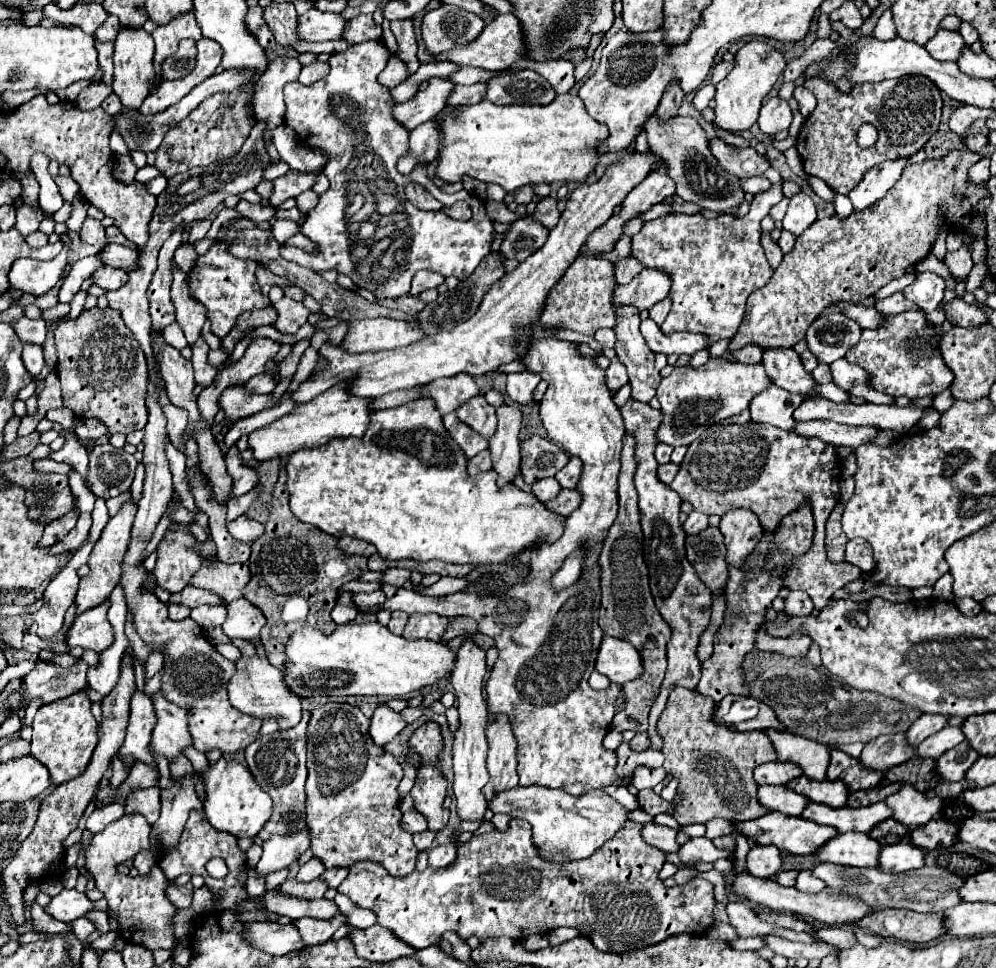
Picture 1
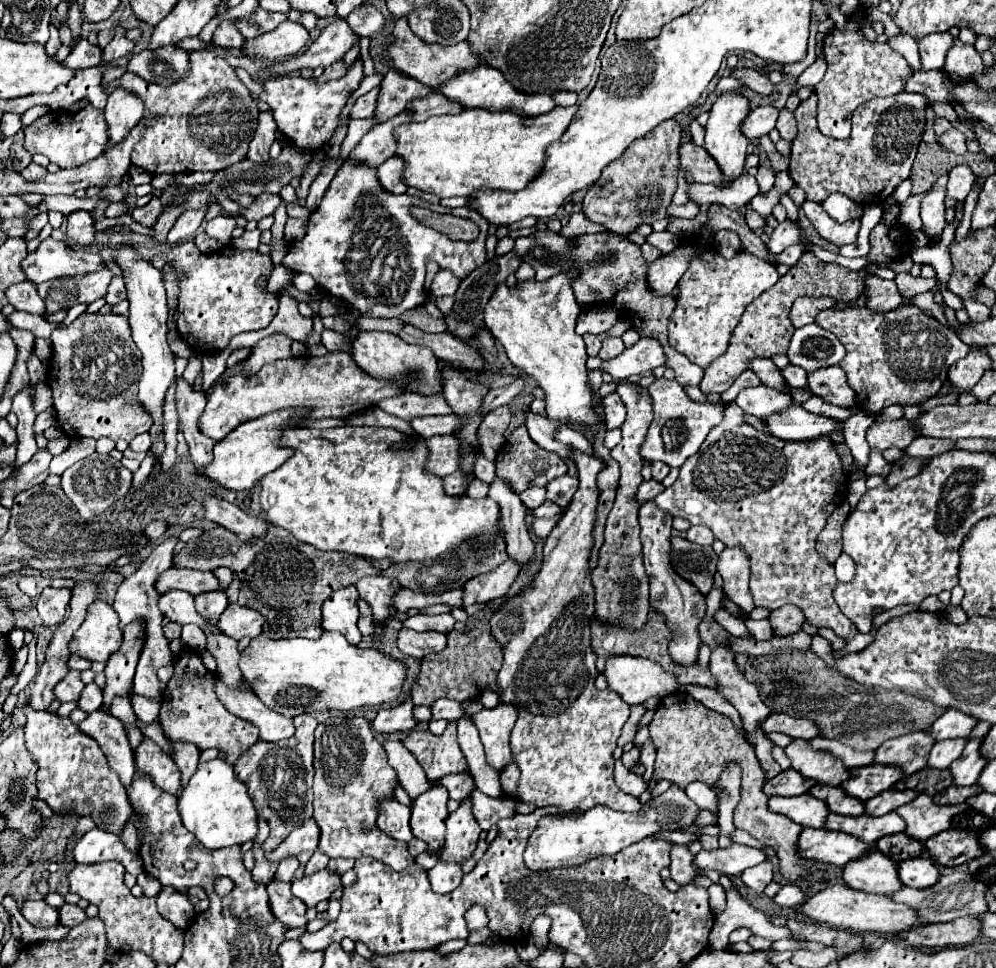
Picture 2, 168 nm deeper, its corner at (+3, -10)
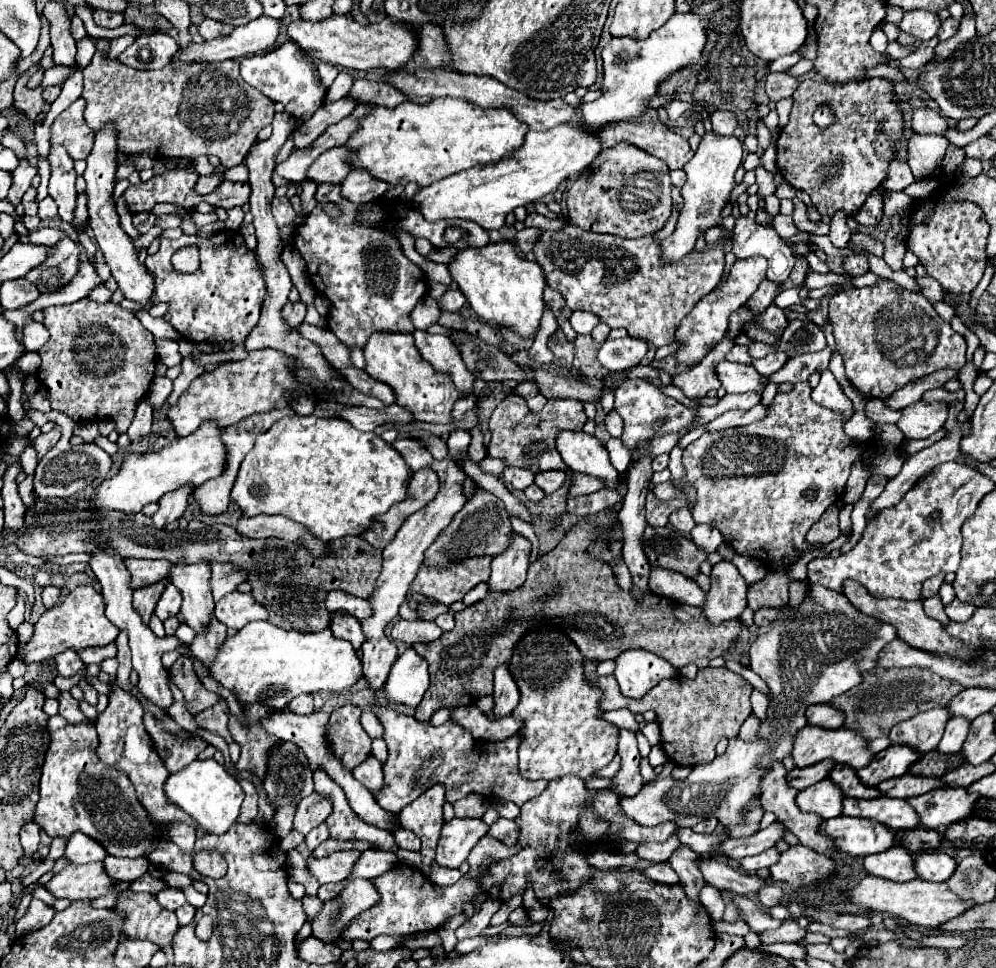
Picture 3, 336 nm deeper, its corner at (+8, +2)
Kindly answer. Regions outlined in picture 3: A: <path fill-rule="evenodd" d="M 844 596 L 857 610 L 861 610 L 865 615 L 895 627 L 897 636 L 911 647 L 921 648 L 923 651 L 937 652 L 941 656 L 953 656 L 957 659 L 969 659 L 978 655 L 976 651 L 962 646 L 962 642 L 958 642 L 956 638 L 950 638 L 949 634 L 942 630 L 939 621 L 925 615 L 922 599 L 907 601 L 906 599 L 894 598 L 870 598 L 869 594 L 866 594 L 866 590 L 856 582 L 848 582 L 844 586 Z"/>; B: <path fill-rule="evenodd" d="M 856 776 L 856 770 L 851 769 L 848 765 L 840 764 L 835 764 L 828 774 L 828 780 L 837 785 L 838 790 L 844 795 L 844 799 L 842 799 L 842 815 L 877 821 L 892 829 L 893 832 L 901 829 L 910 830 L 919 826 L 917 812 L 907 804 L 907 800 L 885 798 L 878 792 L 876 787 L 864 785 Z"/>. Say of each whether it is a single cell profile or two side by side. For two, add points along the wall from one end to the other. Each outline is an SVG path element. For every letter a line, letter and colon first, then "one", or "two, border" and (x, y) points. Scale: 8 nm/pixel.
A: one
B: two, border (881, 796), (870, 799), (844, 798)

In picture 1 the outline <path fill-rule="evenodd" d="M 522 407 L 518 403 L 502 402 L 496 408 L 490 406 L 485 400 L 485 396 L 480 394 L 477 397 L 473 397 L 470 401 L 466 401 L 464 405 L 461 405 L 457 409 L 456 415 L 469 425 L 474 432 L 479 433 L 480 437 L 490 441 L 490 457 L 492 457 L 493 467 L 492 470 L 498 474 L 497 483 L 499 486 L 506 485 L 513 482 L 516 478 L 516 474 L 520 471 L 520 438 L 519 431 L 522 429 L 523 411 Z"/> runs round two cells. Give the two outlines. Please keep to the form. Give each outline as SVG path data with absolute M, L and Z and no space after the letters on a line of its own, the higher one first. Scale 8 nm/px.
M482 394L461 405L457 409L456 415L487 441L492 440L496 433L498 427L496 408L490 406Z
M502 402L496 407L498 427L490 440L490 457L492 470L498 474L499 486L513 482L520 471L520 438L522 429L523 411L518 403Z

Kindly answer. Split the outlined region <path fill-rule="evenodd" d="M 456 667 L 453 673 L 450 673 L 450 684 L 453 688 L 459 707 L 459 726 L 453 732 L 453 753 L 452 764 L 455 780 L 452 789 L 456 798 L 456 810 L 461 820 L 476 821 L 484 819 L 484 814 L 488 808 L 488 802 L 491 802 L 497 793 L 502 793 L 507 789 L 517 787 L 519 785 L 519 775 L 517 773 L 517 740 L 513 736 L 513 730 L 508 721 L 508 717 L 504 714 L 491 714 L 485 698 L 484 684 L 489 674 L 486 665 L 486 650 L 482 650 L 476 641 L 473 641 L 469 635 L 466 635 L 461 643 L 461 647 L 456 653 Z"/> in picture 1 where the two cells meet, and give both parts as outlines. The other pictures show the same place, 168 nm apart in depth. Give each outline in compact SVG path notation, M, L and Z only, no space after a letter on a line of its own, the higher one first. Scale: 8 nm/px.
M466 635L456 653L456 667L450 673L450 684L453 688L459 707L459 726L453 732L452 764L455 780L452 789L456 798L456 810L461 820L476 821L484 819L488 801L482 795L482 789L489 782L490 775L486 766L489 742L486 732L488 724L488 707L485 698L484 684L489 674L486 665L486 650L482 650L476 641Z
M488 712L486 737L489 742L486 766L490 779L482 789L482 795L486 801L491 802L497 793L519 785L517 740L513 736L508 717L490 712Z

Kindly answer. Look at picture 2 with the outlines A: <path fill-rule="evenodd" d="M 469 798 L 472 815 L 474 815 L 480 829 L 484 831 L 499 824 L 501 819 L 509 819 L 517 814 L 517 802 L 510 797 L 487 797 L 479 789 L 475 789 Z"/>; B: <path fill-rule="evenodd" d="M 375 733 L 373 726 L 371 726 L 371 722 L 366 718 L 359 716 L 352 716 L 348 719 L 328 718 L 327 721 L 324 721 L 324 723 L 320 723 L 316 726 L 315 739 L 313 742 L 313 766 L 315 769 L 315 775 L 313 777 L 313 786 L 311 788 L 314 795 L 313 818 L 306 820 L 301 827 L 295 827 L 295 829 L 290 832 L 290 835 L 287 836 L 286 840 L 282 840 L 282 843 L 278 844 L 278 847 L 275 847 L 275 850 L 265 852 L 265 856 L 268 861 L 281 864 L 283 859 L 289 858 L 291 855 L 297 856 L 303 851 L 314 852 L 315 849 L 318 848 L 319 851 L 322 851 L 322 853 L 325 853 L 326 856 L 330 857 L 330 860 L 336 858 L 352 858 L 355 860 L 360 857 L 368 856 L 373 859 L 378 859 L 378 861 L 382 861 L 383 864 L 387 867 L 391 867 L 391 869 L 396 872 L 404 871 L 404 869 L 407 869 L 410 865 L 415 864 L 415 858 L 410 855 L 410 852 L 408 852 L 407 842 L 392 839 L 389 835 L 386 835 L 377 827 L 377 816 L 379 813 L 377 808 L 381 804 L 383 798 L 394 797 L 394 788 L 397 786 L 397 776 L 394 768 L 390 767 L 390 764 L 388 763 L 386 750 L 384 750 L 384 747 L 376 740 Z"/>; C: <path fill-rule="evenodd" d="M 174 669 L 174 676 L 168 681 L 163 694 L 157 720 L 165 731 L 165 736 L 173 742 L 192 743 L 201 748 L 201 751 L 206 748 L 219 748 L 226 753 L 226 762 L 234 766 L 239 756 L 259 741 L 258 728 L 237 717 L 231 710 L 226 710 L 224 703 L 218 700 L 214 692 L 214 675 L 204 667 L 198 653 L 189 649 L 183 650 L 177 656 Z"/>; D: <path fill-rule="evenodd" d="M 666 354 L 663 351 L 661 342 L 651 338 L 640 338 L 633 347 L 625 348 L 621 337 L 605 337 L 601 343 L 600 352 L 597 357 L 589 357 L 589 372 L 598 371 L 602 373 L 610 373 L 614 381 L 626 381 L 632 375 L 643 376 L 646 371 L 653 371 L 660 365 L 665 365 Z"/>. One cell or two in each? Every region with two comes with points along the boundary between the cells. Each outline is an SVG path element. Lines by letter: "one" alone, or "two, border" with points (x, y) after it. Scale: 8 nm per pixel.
A: one
B: two, border (313, 817), (320, 831), (317, 847)
C: one
D: two, border (625, 348), (620, 354), (609, 359), (597, 357)

